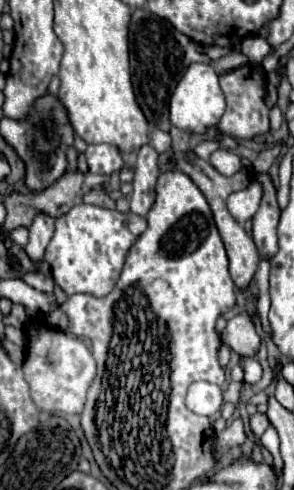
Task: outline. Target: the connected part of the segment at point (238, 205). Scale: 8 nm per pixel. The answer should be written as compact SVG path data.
M252 181L246 189L236 191L228 197L228 211L238 223L244 223L252 219L254 213L258 211L260 199L262 199L262 187L256 181Z

